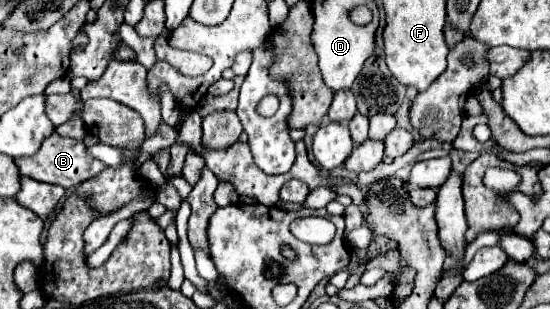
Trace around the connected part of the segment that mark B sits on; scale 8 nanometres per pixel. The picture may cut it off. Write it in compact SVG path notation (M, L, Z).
M56 132L48 140L44 140L44 144L42 144L40 152L36 152L36 156L20 158L20 160L16 160L16 164L18 164L22 176L38 180L38 182L58 184L58 186L62 186L66 190L76 188L78 184L82 184L84 180L96 176L98 172L102 172L106 168L100 160L94 160L94 158L90 158L86 154L86 144L84 142L72 140L72 138L62 138Z

